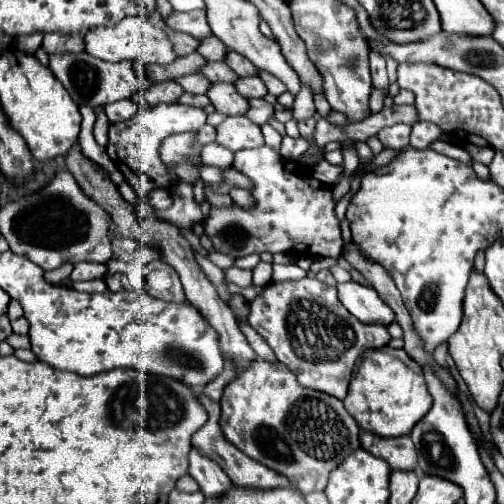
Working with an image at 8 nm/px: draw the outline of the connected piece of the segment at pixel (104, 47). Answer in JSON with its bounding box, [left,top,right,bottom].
[84,15,176,63]

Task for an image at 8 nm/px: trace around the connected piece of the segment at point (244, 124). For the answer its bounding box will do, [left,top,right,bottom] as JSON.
[216,115,264,151]

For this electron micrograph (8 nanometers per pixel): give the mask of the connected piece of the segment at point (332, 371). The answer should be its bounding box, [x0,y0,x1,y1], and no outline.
[248,277,392,399]

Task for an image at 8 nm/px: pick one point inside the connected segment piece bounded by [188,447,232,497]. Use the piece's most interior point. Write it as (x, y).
(213, 482)

